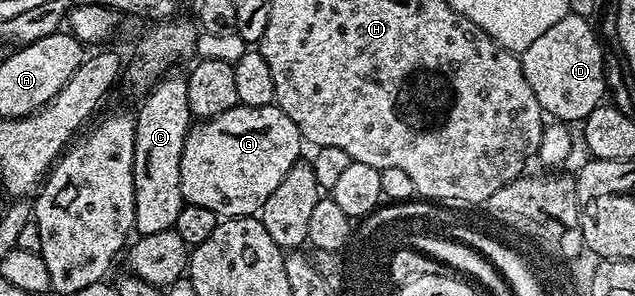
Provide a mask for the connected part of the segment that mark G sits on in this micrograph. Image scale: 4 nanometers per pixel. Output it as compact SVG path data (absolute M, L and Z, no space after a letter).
M238 105L236 107L228 107L226 111L220 115L214 115L202 127L194 126L189 134L185 136L185 148L181 153L181 198L186 204L195 203L200 207L206 207L217 212L221 217L249 217L260 208L261 201L279 185L279 181L283 181L285 174L292 169L293 164L302 158L301 146L303 140L301 138L301 130L295 125L295 121L291 121L291 117L287 117L287 113L282 111L276 105L266 105L264 107L247 107Z

